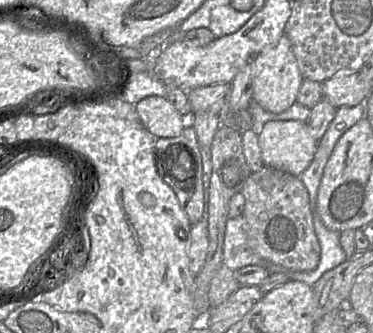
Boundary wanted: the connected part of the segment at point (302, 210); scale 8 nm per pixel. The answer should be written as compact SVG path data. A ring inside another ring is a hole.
M265 166L250 174L241 193L245 198L242 215L246 221L245 232L249 247L261 258L288 271L315 269L320 259L320 245L313 225L309 194L299 176Z

